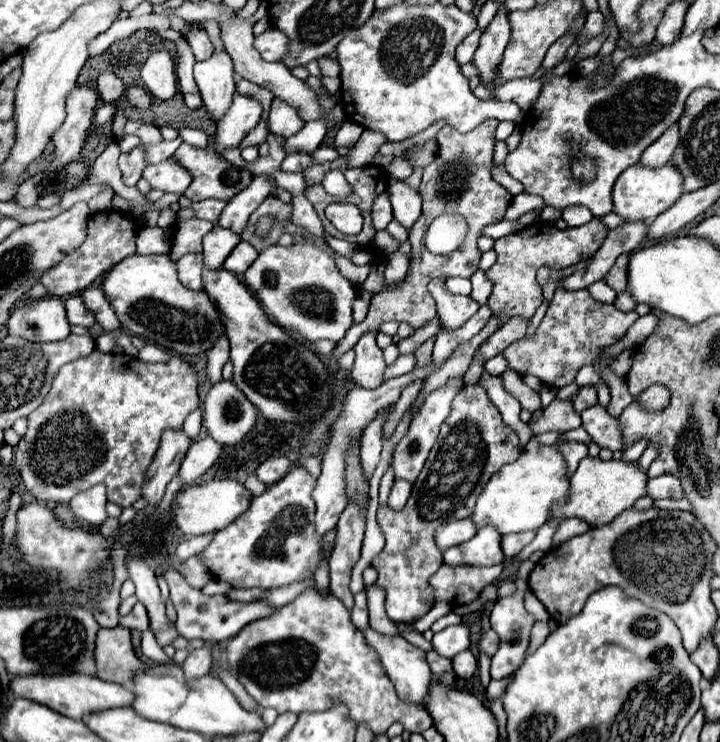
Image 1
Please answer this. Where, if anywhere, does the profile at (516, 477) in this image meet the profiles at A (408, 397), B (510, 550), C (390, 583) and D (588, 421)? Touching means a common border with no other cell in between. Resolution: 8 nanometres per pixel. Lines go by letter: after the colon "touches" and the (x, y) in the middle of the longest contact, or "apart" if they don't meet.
A: apart
B: touches (519, 531)
C: touches (491, 476)
D: apart

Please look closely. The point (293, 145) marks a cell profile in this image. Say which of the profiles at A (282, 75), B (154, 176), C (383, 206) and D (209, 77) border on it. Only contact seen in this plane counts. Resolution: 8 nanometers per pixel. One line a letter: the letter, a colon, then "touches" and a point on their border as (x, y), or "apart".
A: touches (318, 121)
B: apart
C: apart
D: apart

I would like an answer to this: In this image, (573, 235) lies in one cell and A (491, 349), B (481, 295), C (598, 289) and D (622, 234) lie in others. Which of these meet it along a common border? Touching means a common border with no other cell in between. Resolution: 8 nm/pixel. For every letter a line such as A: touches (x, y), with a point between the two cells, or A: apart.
A: touches (512, 318)
B: touches (491, 287)
C: apart
D: touches (601, 245)

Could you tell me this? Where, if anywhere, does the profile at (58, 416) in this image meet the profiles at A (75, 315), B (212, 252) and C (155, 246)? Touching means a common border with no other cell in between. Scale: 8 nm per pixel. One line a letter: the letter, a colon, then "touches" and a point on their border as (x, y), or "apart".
A: apart
B: apart
C: apart

